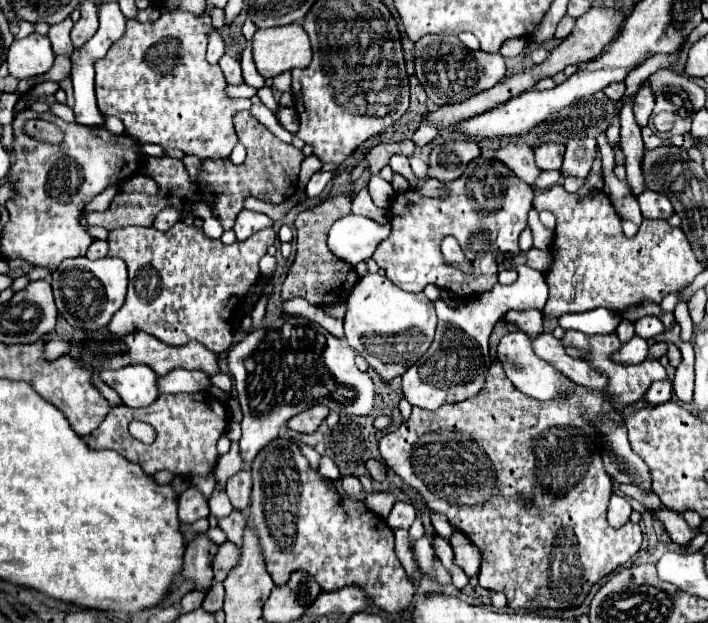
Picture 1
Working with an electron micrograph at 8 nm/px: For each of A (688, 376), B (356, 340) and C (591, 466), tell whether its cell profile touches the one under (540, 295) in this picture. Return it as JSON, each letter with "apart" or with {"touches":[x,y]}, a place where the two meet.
{"A":"apart","B":{"touches":[417,360]},"C":{"touches":[461,400]}}

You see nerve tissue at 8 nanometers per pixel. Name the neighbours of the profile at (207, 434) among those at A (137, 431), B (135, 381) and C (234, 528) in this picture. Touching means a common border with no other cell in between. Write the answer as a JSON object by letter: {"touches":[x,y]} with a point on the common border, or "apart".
{"A":{"touches":[138,439]},"B":{"touches":[141,407]},"C":"apart"}

